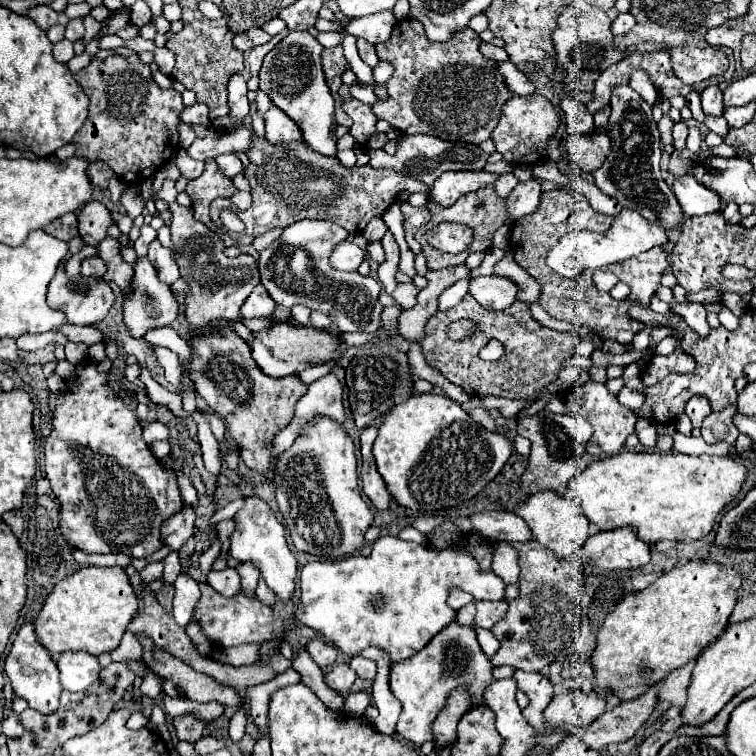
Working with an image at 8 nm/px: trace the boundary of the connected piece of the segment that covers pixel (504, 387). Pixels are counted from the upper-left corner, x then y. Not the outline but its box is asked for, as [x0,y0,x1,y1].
[422,294,578,402]

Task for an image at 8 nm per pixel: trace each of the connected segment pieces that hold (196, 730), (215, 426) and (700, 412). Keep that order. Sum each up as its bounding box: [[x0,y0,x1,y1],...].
[[174,716,204,744],[204,414,226,440],[686,396,712,428]]

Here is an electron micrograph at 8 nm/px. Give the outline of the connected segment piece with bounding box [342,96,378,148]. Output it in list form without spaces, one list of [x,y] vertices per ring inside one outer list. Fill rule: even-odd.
[[[350,96],[348,100],[344,100],[342,110],[354,120],[354,124],[350,128],[350,134],[354,136],[356,148],[366,148],[368,140],[376,134],[376,122],[378,122],[372,108]]]

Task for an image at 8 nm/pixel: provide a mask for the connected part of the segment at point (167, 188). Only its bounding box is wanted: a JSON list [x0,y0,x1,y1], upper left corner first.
[158,178,176,202]

